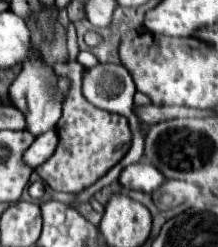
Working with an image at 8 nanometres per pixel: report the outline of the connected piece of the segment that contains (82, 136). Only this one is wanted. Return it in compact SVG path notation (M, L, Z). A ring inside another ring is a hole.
M78 61L70 63L56 63L54 71L60 75L66 75L72 79L72 87L66 95L66 103L62 107L62 117L56 125L56 133L60 137L60 143L54 151L54 155L42 163L36 173L54 189L54 191L64 191L64 193L80 193L82 189L94 185L102 175L106 175L130 149L132 133L128 119L102 111L100 107L94 107L88 99L82 95L82 75L86 69Z

